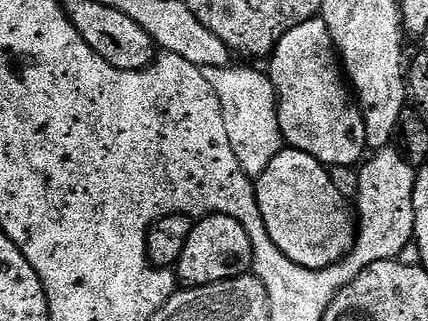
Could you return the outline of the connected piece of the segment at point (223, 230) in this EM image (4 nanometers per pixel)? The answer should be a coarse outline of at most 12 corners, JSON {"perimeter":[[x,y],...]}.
{"perimeter":[[229,215],[193,222],[178,275],[204,287],[252,271],[246,229]]}

